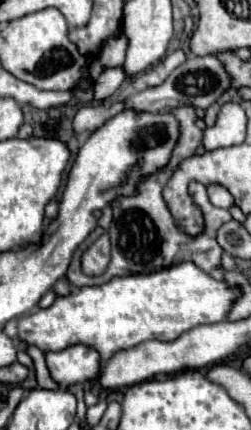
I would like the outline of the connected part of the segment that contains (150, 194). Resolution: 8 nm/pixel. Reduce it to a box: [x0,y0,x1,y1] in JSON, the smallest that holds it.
[67,107,231,287]

